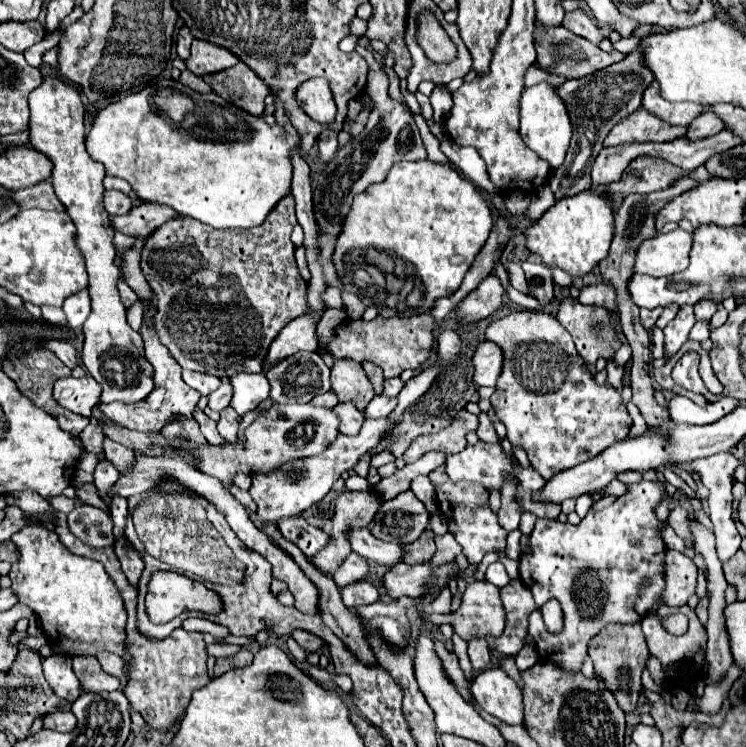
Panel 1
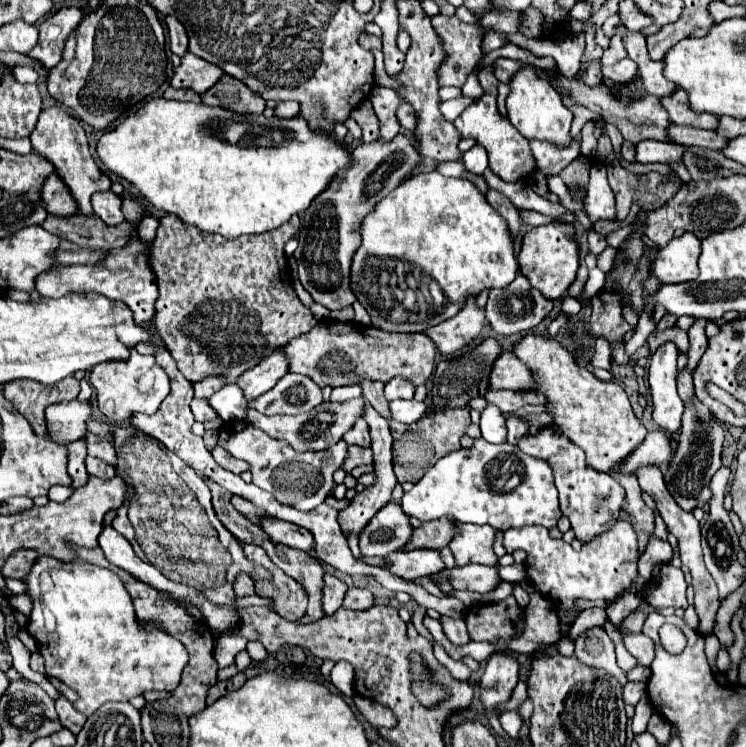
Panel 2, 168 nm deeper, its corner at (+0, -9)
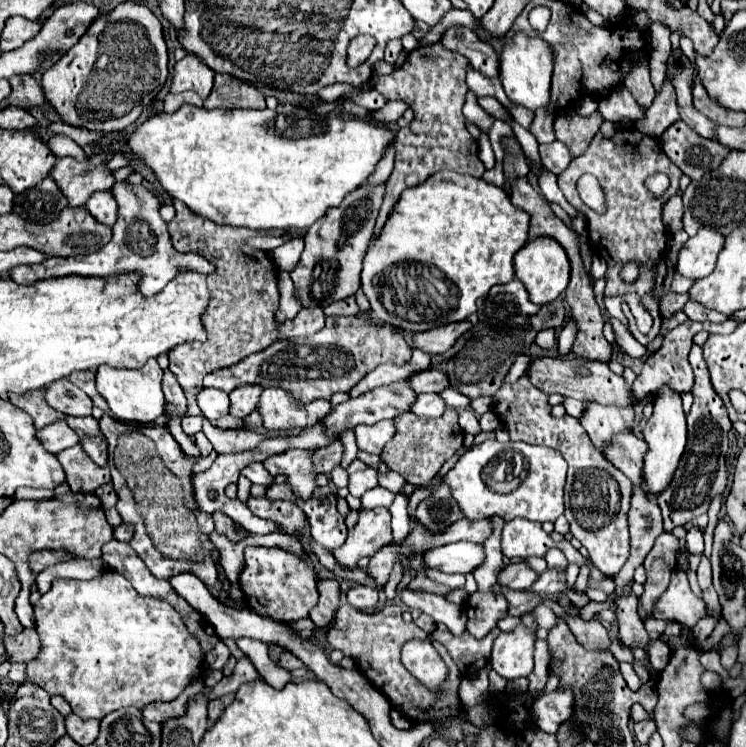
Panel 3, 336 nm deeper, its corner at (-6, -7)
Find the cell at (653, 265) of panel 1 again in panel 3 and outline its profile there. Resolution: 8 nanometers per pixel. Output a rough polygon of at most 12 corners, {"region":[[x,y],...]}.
{"region":[[702,229],[678,251],[676,271],[702,279],[714,271],[724,237]]}

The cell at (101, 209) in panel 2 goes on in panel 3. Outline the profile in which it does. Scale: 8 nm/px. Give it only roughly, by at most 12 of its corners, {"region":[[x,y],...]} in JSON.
{"region":[[110,191],[94,193],[86,209],[104,225],[118,219]]}

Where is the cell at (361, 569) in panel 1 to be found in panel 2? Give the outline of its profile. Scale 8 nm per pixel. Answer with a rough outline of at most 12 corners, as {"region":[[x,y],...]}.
{"region":[[324,573],[322,611],[332,615],[342,607],[346,585]]}

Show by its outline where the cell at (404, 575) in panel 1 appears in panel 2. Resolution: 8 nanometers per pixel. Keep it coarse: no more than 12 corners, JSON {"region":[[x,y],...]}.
{"region":[[498,565],[454,567],[432,575],[454,589],[490,593],[502,583]]}

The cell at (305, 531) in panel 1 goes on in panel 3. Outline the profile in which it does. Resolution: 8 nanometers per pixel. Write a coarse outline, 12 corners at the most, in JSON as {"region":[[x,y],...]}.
{"region":[[250,497],[256,517],[274,521],[282,531],[300,537],[308,527],[306,513],[290,501],[272,503]]}

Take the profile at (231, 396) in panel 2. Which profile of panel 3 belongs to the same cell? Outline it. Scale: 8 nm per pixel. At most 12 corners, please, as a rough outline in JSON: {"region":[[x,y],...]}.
{"region":[[202,389],[198,407],[210,421],[230,413],[230,397]]}

